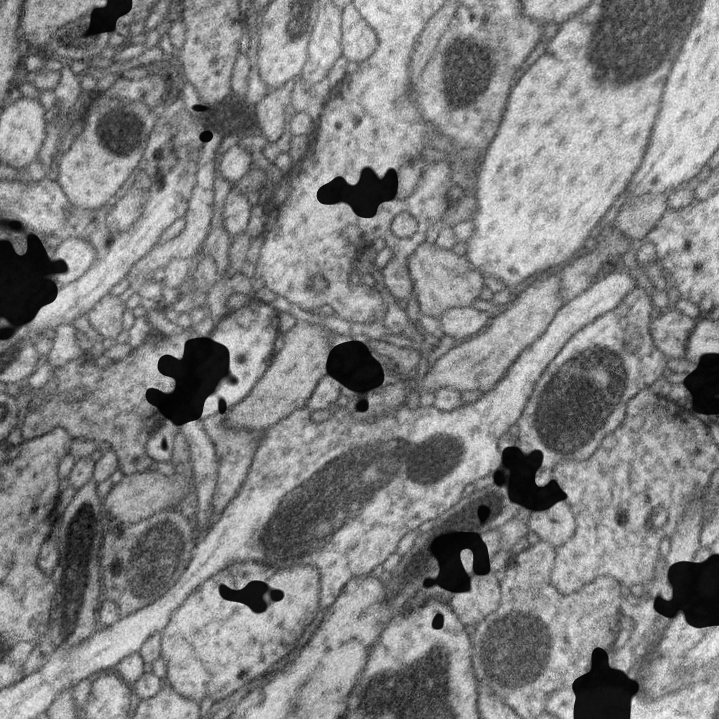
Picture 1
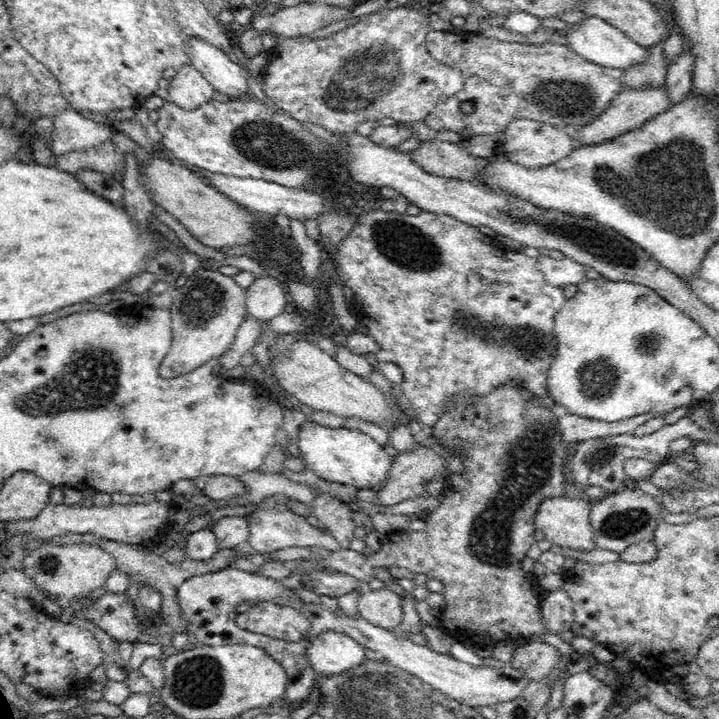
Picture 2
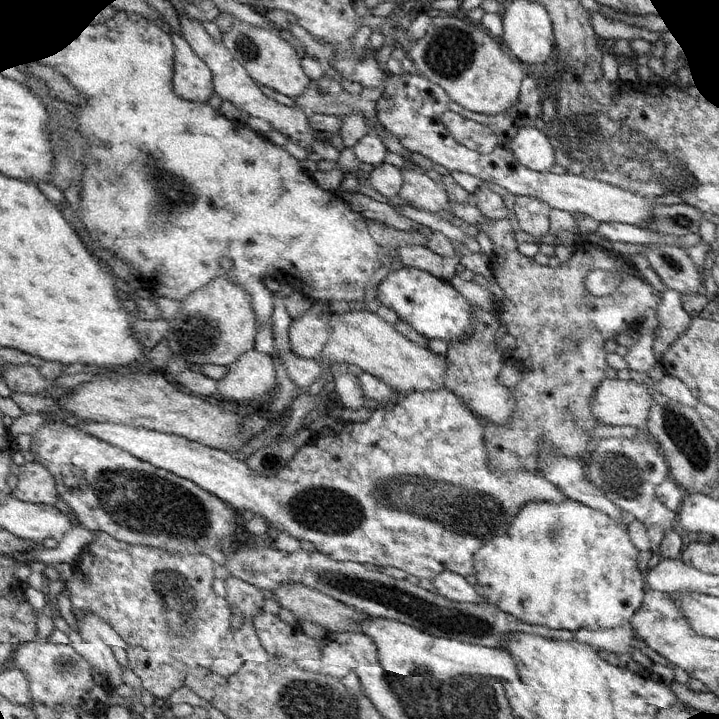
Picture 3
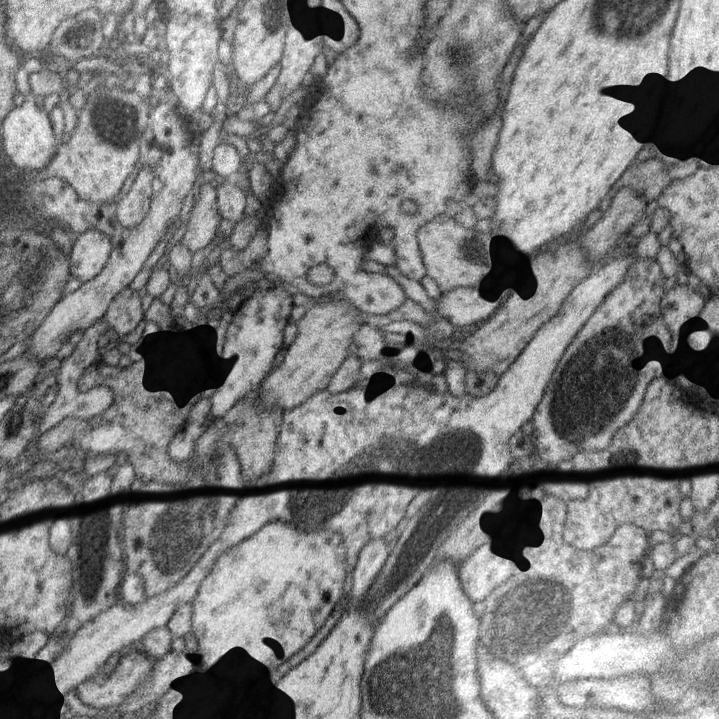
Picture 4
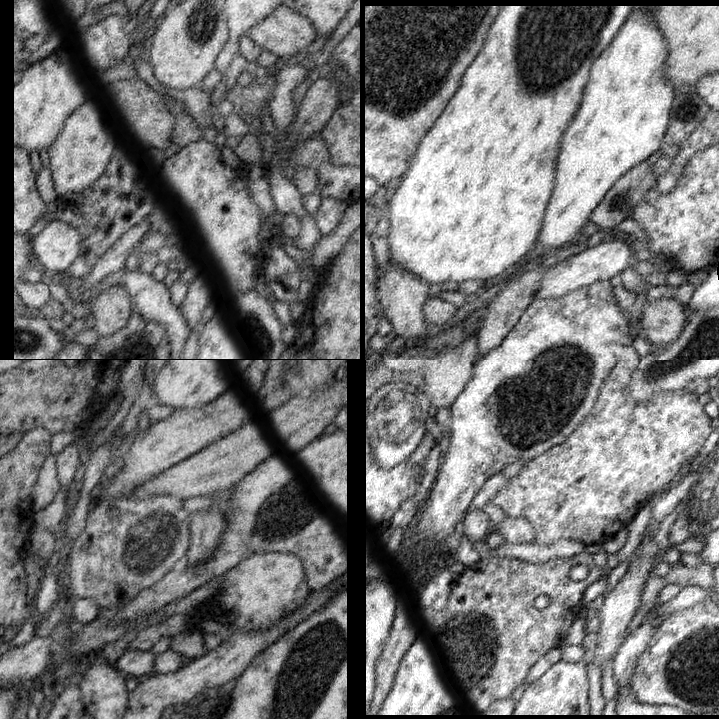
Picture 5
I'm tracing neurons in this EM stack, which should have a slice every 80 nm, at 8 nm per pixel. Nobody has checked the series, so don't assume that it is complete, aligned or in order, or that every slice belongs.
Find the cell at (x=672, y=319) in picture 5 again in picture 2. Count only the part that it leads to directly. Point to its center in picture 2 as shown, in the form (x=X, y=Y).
(x=192, y=87)

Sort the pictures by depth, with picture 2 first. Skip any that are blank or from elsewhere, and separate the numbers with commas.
2, 3, 4, 1, 5

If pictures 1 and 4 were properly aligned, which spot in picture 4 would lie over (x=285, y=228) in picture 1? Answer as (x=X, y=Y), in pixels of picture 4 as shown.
(x=282, y=219)

